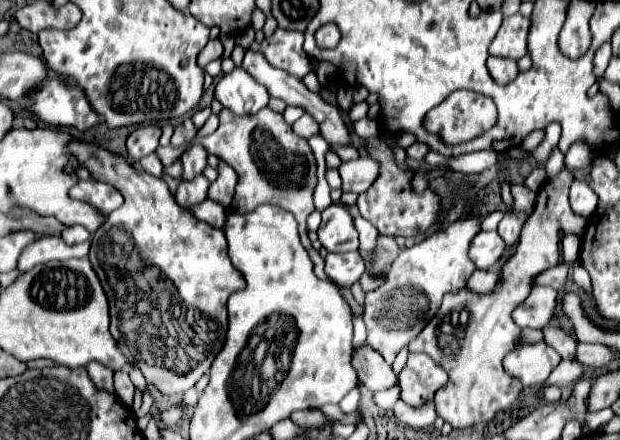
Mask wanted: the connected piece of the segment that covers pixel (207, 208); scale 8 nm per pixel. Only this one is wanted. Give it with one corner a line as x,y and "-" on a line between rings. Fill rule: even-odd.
205,199
205,201
197,203
197,205
193,205
191,213
199,221
205,221
205,223
209,223
213,227
219,227
219,229
225,225
225,217
227,217
227,209
221,207
219,203
213,203
211,199

